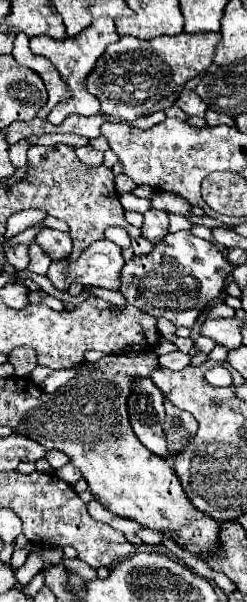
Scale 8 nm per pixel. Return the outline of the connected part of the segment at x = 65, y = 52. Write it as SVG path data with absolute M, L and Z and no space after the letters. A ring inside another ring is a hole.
M98 18L98 20L94 20L90 26L86 26L74 38L62 38L62 40L56 40L56 38L50 38L50 36L34 36L34 38L30 38L30 50L34 54L46 56L56 66L56 70L60 72L60 78L64 80L64 84L68 86L68 92L72 96L70 100L60 102L60 104L54 106L54 110L48 114L48 122L60 124L68 114L92 116L92 114L100 112L100 102L90 92L86 92L86 78L92 74L94 64L104 54L106 46L110 42L114 42L114 40L118 40L118 34L116 34L112 18Z

